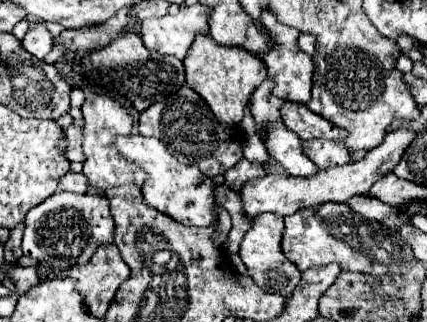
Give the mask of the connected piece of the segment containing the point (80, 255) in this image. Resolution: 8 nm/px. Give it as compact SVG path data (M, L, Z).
M57 190L25 216L23 254L35 258L41 266L69 270L75 264L87 264L101 244L113 242L115 224L109 214L109 202L99 194L71 194Z

